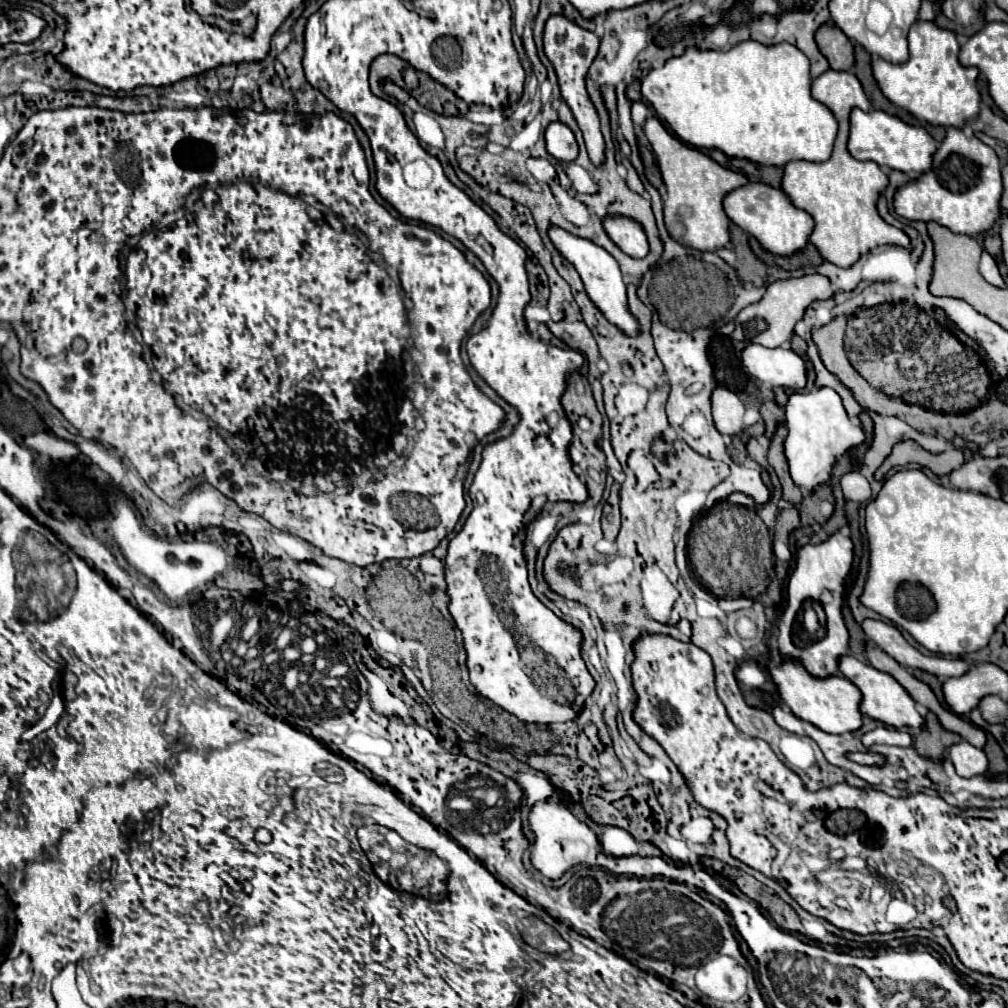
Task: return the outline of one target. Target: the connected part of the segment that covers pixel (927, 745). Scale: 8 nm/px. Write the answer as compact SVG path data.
M934 713L926 715L926 729L922 731L922 735L918 735L914 739L914 747L920 755L924 755L926 759L940 759L944 755L944 751L952 745L952 743L960 743L960 735L952 733L952 731L944 731L944 727L940 727L940 721L936 719Z

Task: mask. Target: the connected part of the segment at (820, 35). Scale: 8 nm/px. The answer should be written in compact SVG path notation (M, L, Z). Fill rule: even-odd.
M822 25L816 31L816 43L834 71L850 71L854 67L854 45L836 25Z

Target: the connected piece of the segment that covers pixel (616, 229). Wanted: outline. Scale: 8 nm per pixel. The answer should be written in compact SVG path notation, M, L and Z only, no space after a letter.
M606 215L602 219L602 227L608 233L608 237L630 257L642 259L648 255L650 245L648 237L644 233L644 227L636 223L636 219L624 217L624 215Z

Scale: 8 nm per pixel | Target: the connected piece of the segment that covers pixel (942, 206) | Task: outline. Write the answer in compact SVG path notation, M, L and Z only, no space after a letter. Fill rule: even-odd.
M948 127L946 139L942 141L940 149L934 155L932 169L918 177L916 181L900 187L894 197L894 207L896 213L912 219L912 221L936 221L944 227L948 227L952 233L962 233L962 235L978 235L984 231L990 231L1002 217L1002 179L1000 179L1000 159L998 155L984 145L976 137L966 137L960 129Z

